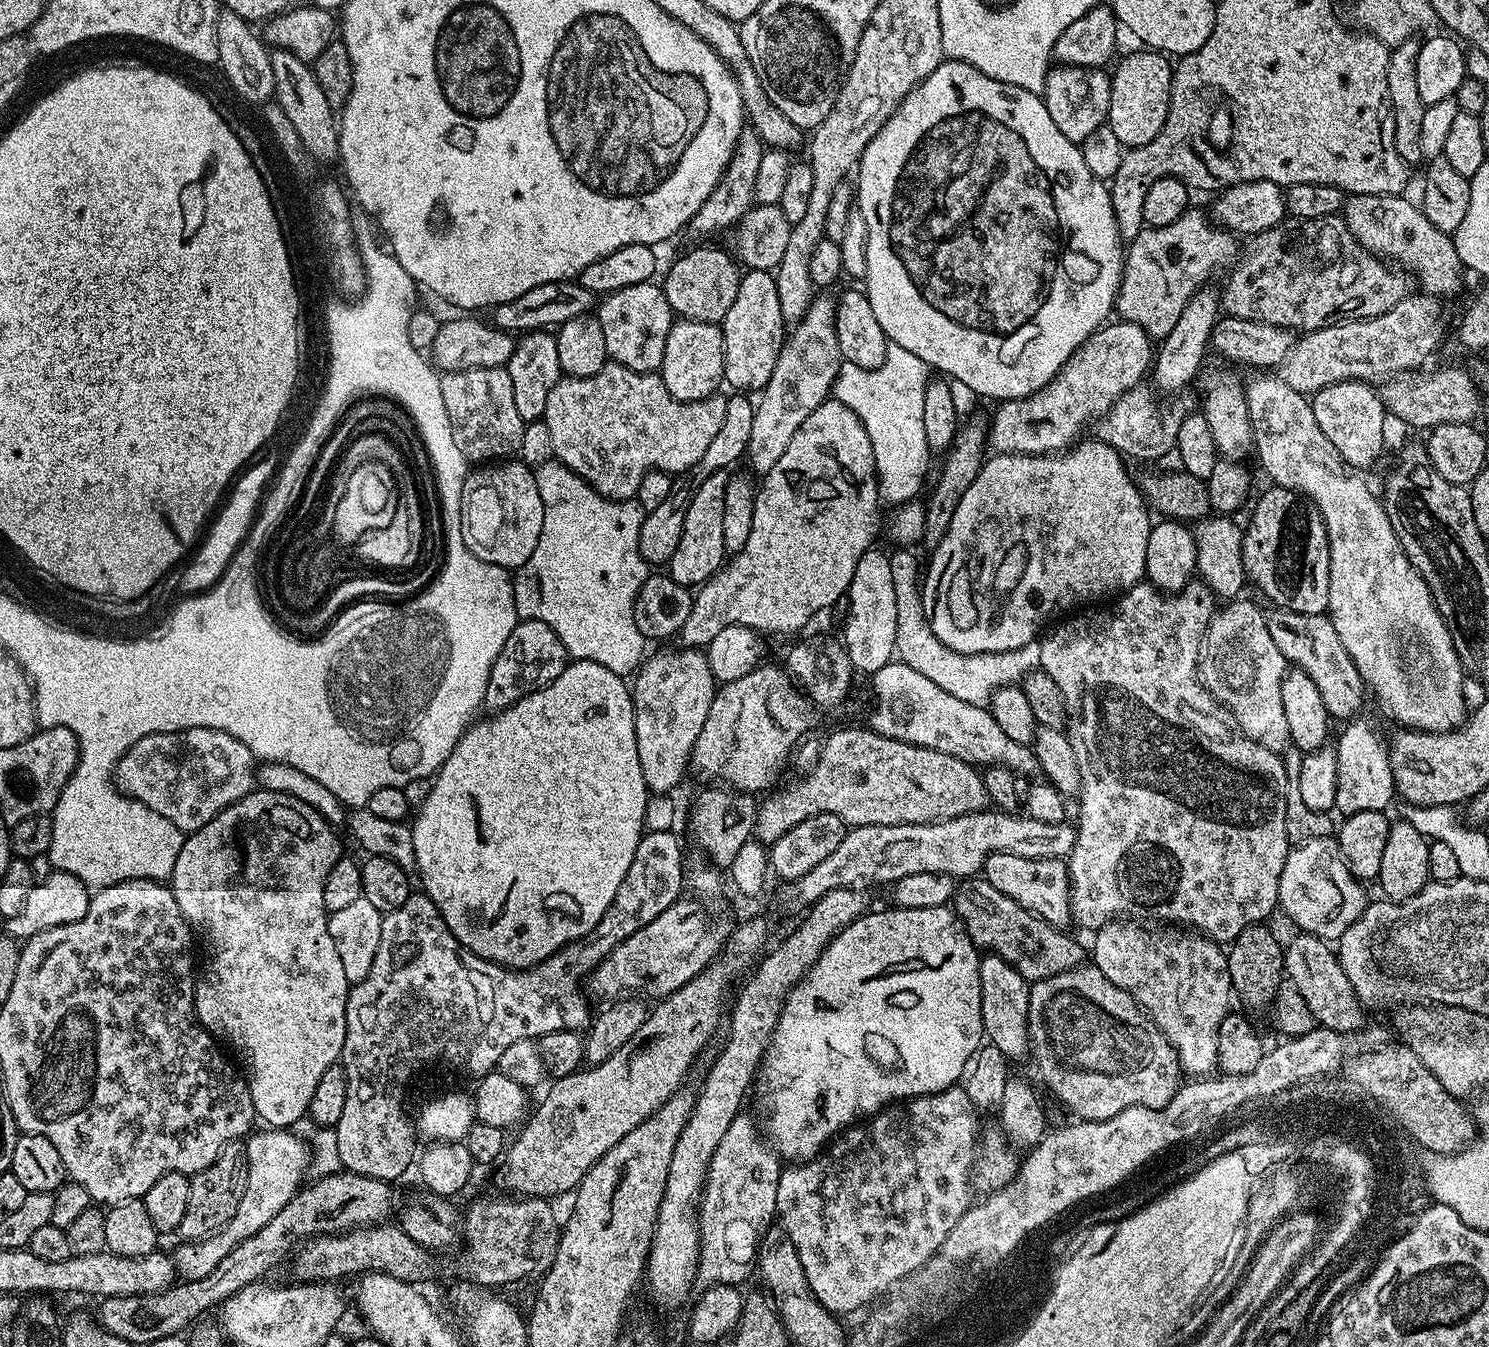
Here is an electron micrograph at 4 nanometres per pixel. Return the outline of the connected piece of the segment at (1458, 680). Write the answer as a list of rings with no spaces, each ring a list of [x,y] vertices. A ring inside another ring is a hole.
[[[1277,375],[1257,376],[1260,376],[1257,380],[1246,384],[1254,452],[1260,455],[1260,464],[1273,485],[1299,492],[1322,514],[1330,550],[1330,598],[1326,615],[1334,622],[1334,630],[1338,630],[1346,654],[1350,654],[1354,666],[1358,666],[1365,685],[1376,690],[1377,698],[1400,726],[1418,732],[1453,732],[1470,716],[1464,684],[1466,673],[1426,582],[1408,561],[1390,526],[1381,497],[1372,493],[1371,486],[1360,477],[1363,475],[1350,467],[1342,454],[1334,450],[1330,438],[1322,434],[1305,393],[1294,390]]]

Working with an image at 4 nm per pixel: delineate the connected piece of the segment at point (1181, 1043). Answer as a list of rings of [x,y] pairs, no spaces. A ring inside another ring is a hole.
[[[1113,922],[1095,929],[1096,941],[1090,944],[1090,960],[1110,982],[1122,986],[1166,1034],[1185,1073],[1200,1078],[1217,1067],[1218,1026],[1230,1011],[1228,996],[1233,995],[1225,949],[1206,936],[1188,930],[1165,930],[1160,926],[1137,926],[1132,922]]]

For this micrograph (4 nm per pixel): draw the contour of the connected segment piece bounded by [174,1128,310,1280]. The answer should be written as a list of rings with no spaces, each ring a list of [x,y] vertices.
[[[268,1128],[259,1132],[253,1131],[244,1144],[244,1156],[248,1159],[248,1173],[246,1174],[246,1190],[242,1194],[242,1202],[238,1202],[238,1210],[234,1218],[225,1228],[219,1228],[213,1236],[195,1242],[177,1243],[174,1251],[174,1263],[177,1273],[184,1280],[206,1278],[222,1258],[226,1258],[236,1250],[250,1234],[258,1234],[290,1198],[294,1198],[302,1187],[304,1172],[310,1168],[310,1149],[301,1137],[293,1131],[279,1128]]]

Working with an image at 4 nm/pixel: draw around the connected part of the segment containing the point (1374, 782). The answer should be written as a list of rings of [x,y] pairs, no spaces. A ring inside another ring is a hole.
[[[1353,718],[1343,725],[1340,737],[1334,740],[1338,758],[1338,794],[1336,795],[1337,813],[1345,817],[1359,811],[1385,811],[1392,796],[1397,795],[1396,783],[1392,777],[1392,767],[1388,757],[1386,740],[1376,733],[1376,728],[1368,720]]]

